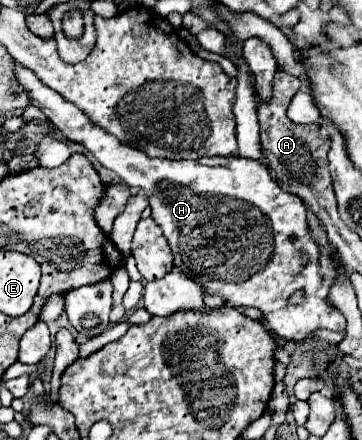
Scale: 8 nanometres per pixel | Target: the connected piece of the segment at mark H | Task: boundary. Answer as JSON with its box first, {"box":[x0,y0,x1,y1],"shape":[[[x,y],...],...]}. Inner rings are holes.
{"box":[16,62,346,342],"shape":[[[16,62],[16,78],[22,82],[22,86],[28,90],[34,106],[42,108],[50,122],[68,138],[70,142],[82,144],[104,168],[116,172],[128,186],[136,186],[146,190],[146,196],[150,198],[152,206],[152,218],[162,226],[164,236],[174,252],[174,266],[182,268],[186,264],[186,272],[196,278],[204,292],[224,296],[228,304],[234,308],[254,306],[264,312],[264,318],[268,322],[268,328],[276,332],[278,336],[300,342],[304,340],[312,330],[326,328],[334,332],[342,332],[346,328],[346,318],[342,318],[342,312],[328,306],[326,300],[316,296],[316,290],[324,284],[324,278],[320,276],[320,250],[312,242],[308,224],[306,224],[306,206],[294,194],[288,194],[280,190],[280,186],[272,180],[266,166],[262,166],[258,160],[248,158],[200,158],[200,160],[162,160],[162,158],[148,158],[142,150],[122,144],[118,138],[90,122],[90,118],[72,102],[66,102],[58,92],[44,86],[36,74],[32,74],[28,68]],[[302,254],[308,256],[306,262],[302,262]],[[296,290],[304,290],[304,304],[294,306],[290,304],[290,296]]]}

